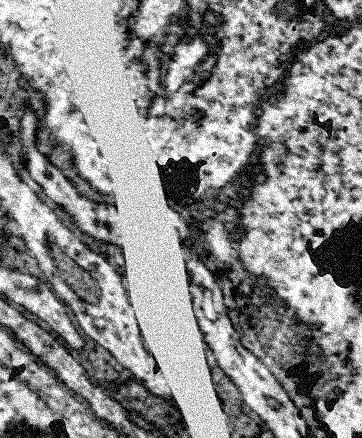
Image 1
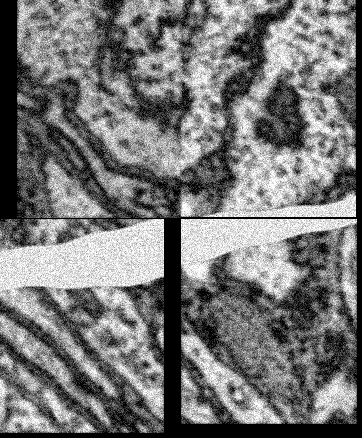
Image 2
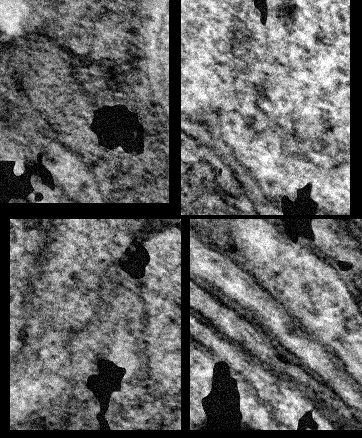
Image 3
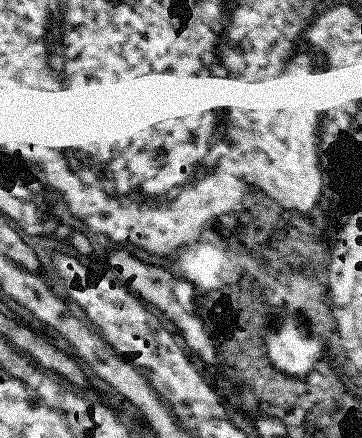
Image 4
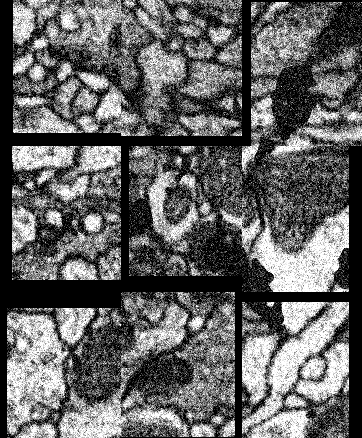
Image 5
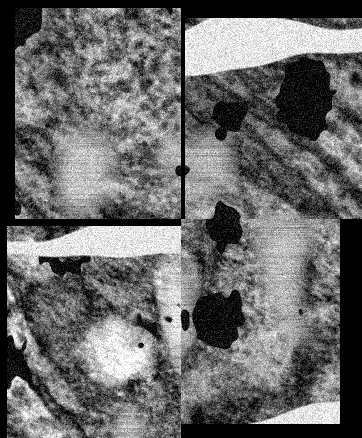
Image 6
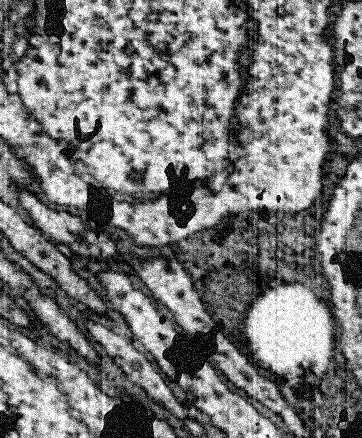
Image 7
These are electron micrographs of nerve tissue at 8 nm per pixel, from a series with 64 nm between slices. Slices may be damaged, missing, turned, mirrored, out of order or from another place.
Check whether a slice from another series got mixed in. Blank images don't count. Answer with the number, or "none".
5

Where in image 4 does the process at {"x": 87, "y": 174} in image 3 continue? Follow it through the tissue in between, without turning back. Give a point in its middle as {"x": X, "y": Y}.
{"x": 270, "y": 428}

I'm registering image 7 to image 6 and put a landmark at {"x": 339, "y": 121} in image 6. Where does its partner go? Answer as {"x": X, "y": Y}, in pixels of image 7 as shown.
{"x": 153, "y": 312}

